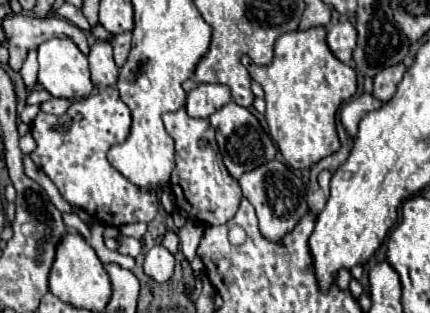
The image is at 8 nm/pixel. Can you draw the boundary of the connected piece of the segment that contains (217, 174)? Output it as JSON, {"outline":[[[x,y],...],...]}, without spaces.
{"outline":[[[180,108],[164,116],[164,126],[176,142],[176,168],[172,174],[172,192],[178,208],[182,208],[198,224],[226,224],[240,206],[242,190],[238,180],[234,180],[228,170],[224,170],[210,122],[190,118],[186,114],[186,108]]]}

